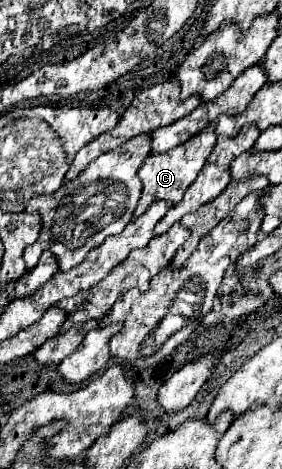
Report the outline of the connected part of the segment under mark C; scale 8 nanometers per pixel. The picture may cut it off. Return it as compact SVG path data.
M211 123L211 127L199 131L199 135L193 135L191 139L187 139L187 143L181 143L179 147L173 147L171 151L163 153L163 155L149 155L141 169L139 169L139 177L143 181L143 197L139 199L139 205L135 209L135 215L133 219L137 219L139 215L143 215L143 211L147 211L147 207L153 203L153 201L169 201L173 205L177 205L181 199L183 199L183 193L185 189L195 181L197 173L203 169L207 157L211 155L213 147L215 147L215 141L217 141L217 135L215 135L215 123Z

